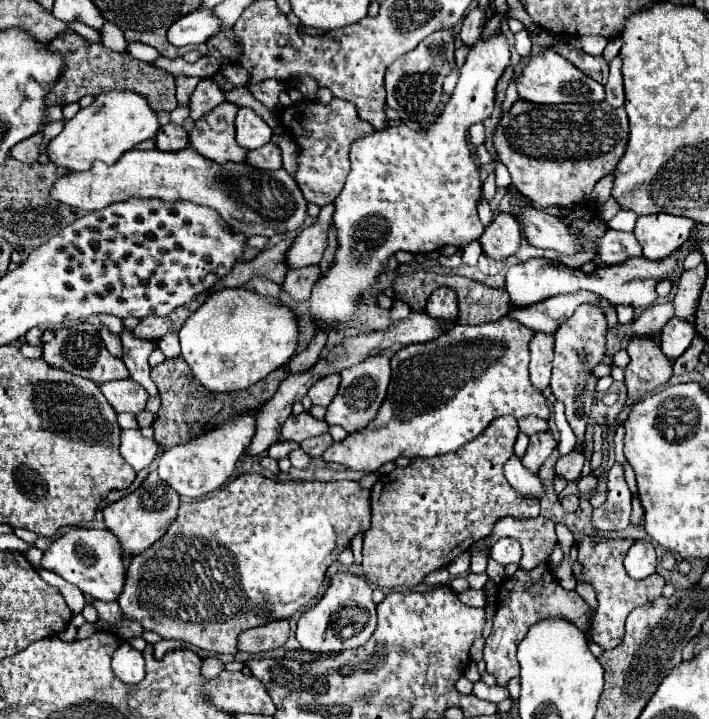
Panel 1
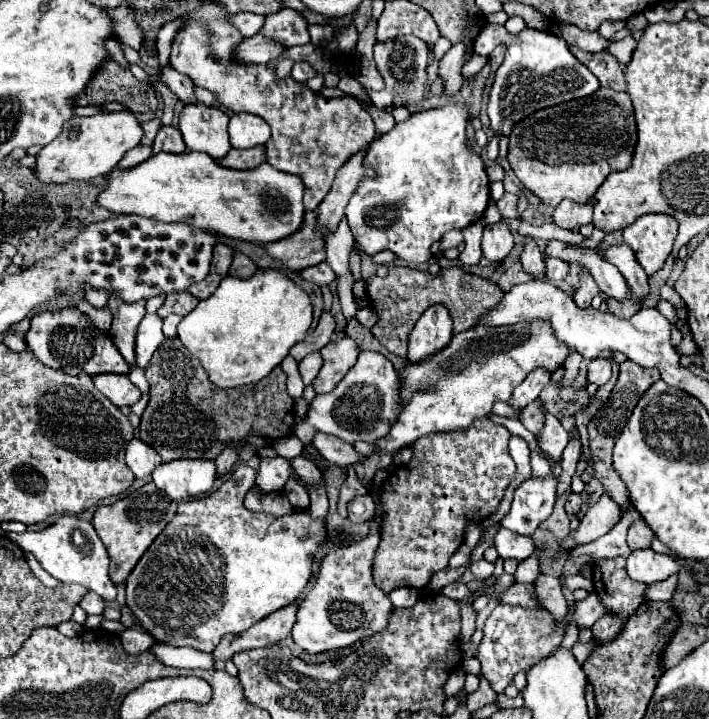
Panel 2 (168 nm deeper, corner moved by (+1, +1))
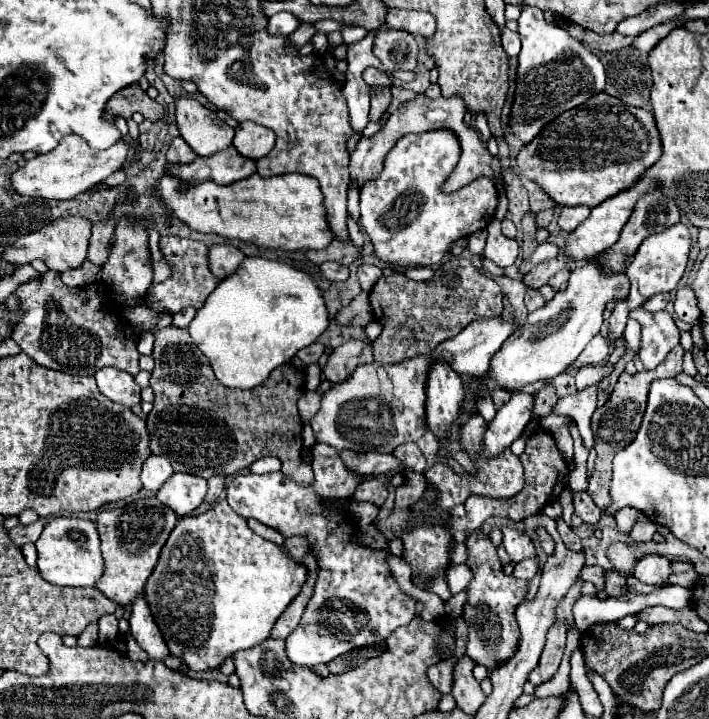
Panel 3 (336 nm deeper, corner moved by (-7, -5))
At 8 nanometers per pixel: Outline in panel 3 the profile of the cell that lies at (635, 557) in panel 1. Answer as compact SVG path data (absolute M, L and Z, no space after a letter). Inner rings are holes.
M644 555L634 567L636 579L648 585L658 585L658 587L668 579L670 573L672 573L670 561L662 555Z

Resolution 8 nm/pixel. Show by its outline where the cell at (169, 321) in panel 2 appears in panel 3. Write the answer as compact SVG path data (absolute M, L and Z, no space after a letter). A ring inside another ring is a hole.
M186 307L186 309L178 311L176 315L172 315L172 325L174 327L188 327L190 321L194 319L194 315L196 315L196 309L194 307Z

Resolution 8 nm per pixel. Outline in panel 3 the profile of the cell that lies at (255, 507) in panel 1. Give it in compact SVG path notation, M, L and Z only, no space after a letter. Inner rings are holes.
M220 499L198 517L182 517L162 547L158 565L150 575L144 593L152 615L164 635L170 655L178 657L192 671L208 671L220 667L226 657L240 649L250 649L270 637L270 631L288 603L300 593L306 581L306 569L292 561L280 545L274 545L246 525L246 519Z

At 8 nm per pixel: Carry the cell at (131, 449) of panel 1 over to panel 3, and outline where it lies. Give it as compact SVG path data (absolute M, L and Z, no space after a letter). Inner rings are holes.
M156 455L148 457L148 461L142 467L142 483L146 491L158 491L170 477L172 477L172 465L168 459L160 459Z

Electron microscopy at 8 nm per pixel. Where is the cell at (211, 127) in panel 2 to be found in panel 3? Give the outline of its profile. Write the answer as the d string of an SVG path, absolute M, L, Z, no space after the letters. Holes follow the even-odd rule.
M178 97L174 103L180 135L196 151L196 155L214 155L232 145L234 129L218 119L214 111L206 109L194 97Z

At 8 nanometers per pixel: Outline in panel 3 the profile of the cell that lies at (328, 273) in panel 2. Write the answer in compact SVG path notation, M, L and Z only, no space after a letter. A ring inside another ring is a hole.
M326 261L326 263L322 263L322 265L320 265L320 271L322 271L322 275L324 275L326 279L330 279L330 281L346 281L348 275L350 275L348 267L342 265L342 263L336 263L336 261Z

